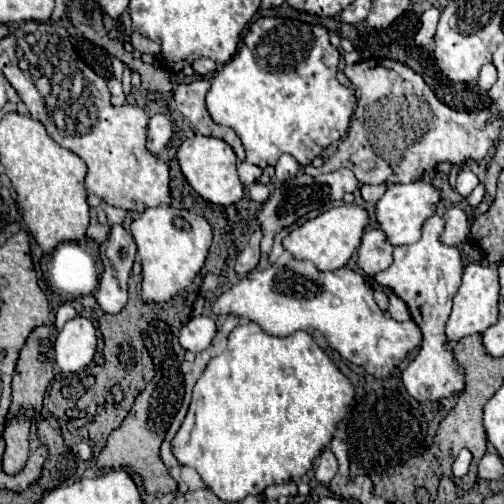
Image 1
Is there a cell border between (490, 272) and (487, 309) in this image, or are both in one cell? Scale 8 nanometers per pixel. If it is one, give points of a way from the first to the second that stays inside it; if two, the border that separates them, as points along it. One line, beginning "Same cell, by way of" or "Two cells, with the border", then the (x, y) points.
Same cell, by way of (489, 296)

